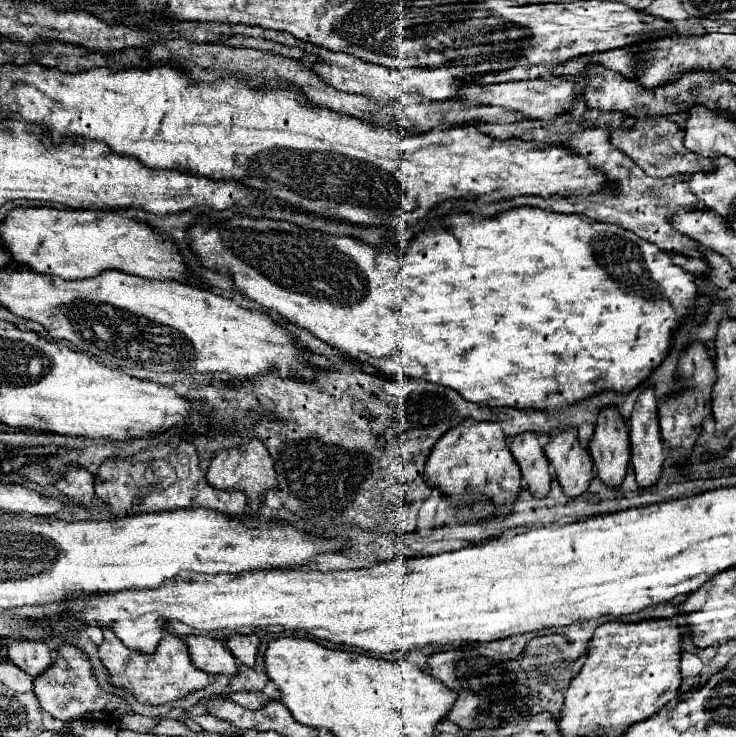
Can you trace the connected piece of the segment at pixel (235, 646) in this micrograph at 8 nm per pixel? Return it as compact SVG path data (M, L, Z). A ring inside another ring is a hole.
M235 634L231 638L227 638L227 650L245 666L253 668L255 666L255 654L259 648L259 638L257 636L241 636Z

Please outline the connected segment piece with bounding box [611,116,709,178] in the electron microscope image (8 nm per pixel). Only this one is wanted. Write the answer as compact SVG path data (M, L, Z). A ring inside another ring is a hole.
M667 116L661 118L639 118L635 128L631 130L611 130L611 142L617 146L617 150L629 154L645 172L653 178L667 178L677 174L695 174L695 172L709 172L703 164L703 158L693 154L683 146L683 128L679 128L673 120Z

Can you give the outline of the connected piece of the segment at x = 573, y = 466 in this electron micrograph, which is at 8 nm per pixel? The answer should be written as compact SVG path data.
M575 428L553 434L545 446L545 456L553 464L557 482L561 484L565 496L577 498L585 494L593 480L593 468L589 452L579 446Z

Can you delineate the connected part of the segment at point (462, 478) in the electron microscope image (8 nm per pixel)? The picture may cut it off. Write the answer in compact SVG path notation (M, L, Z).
M465 420L449 430L443 438L439 438L429 454L423 476L431 488L441 490L445 496L457 496L463 490L479 492L485 500L499 504L501 514L513 512L515 498L521 490L521 470L513 460L503 430L497 422Z

